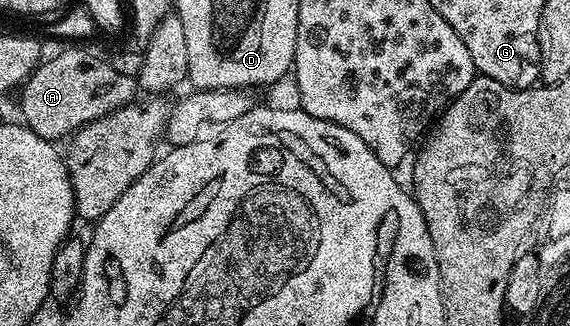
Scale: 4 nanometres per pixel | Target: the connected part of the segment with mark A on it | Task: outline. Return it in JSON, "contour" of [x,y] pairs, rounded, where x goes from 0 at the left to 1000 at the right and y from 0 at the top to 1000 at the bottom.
{"contour":[[[116,141],[111,160],[102,160],[95,175],[86,184],[86,178],[75,181],[72,193],[68,193],[67,206],[60,212],[60,224],[53,230],[49,242],[46,242],[46,255],[37,261],[35,285],[39,282],[39,298],[33,301],[32,319],[39,328],[39,356],[35,356],[37,377],[44,380],[46,390],[53,393],[63,411],[70,411],[70,423],[77,423],[79,429],[89,436],[102,436],[102,426],[107,417],[112,423],[121,420],[125,411],[137,402],[146,383],[161,377],[161,371],[168,365],[179,365],[186,353],[196,350],[200,340],[211,337],[212,328],[225,328],[230,319],[237,316],[239,298],[235,291],[244,291],[246,273],[242,267],[240,242],[233,233],[226,233],[225,227],[211,227],[205,215],[196,215],[196,202],[193,199],[191,181],[170,172],[165,160],[156,160],[151,150],[151,141]]]}

